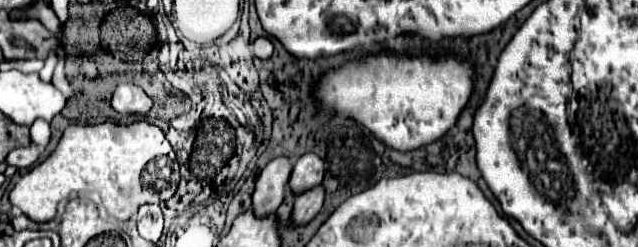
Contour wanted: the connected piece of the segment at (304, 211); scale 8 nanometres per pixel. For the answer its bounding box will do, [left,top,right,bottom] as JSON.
[292,185,324,225]

